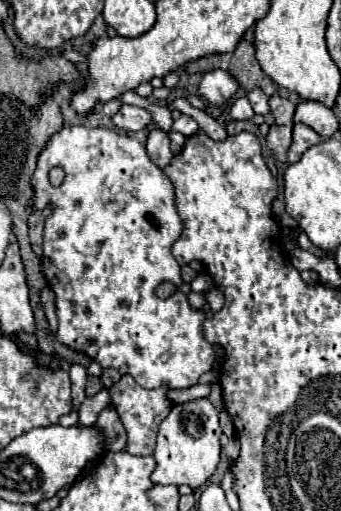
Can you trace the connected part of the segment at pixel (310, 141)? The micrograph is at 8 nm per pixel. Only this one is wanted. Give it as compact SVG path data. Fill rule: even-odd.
M294 123L294 137L288 151L288 163L296 163L296 159L300 159L300 155L316 143L320 143L320 135L312 127L304 123Z

